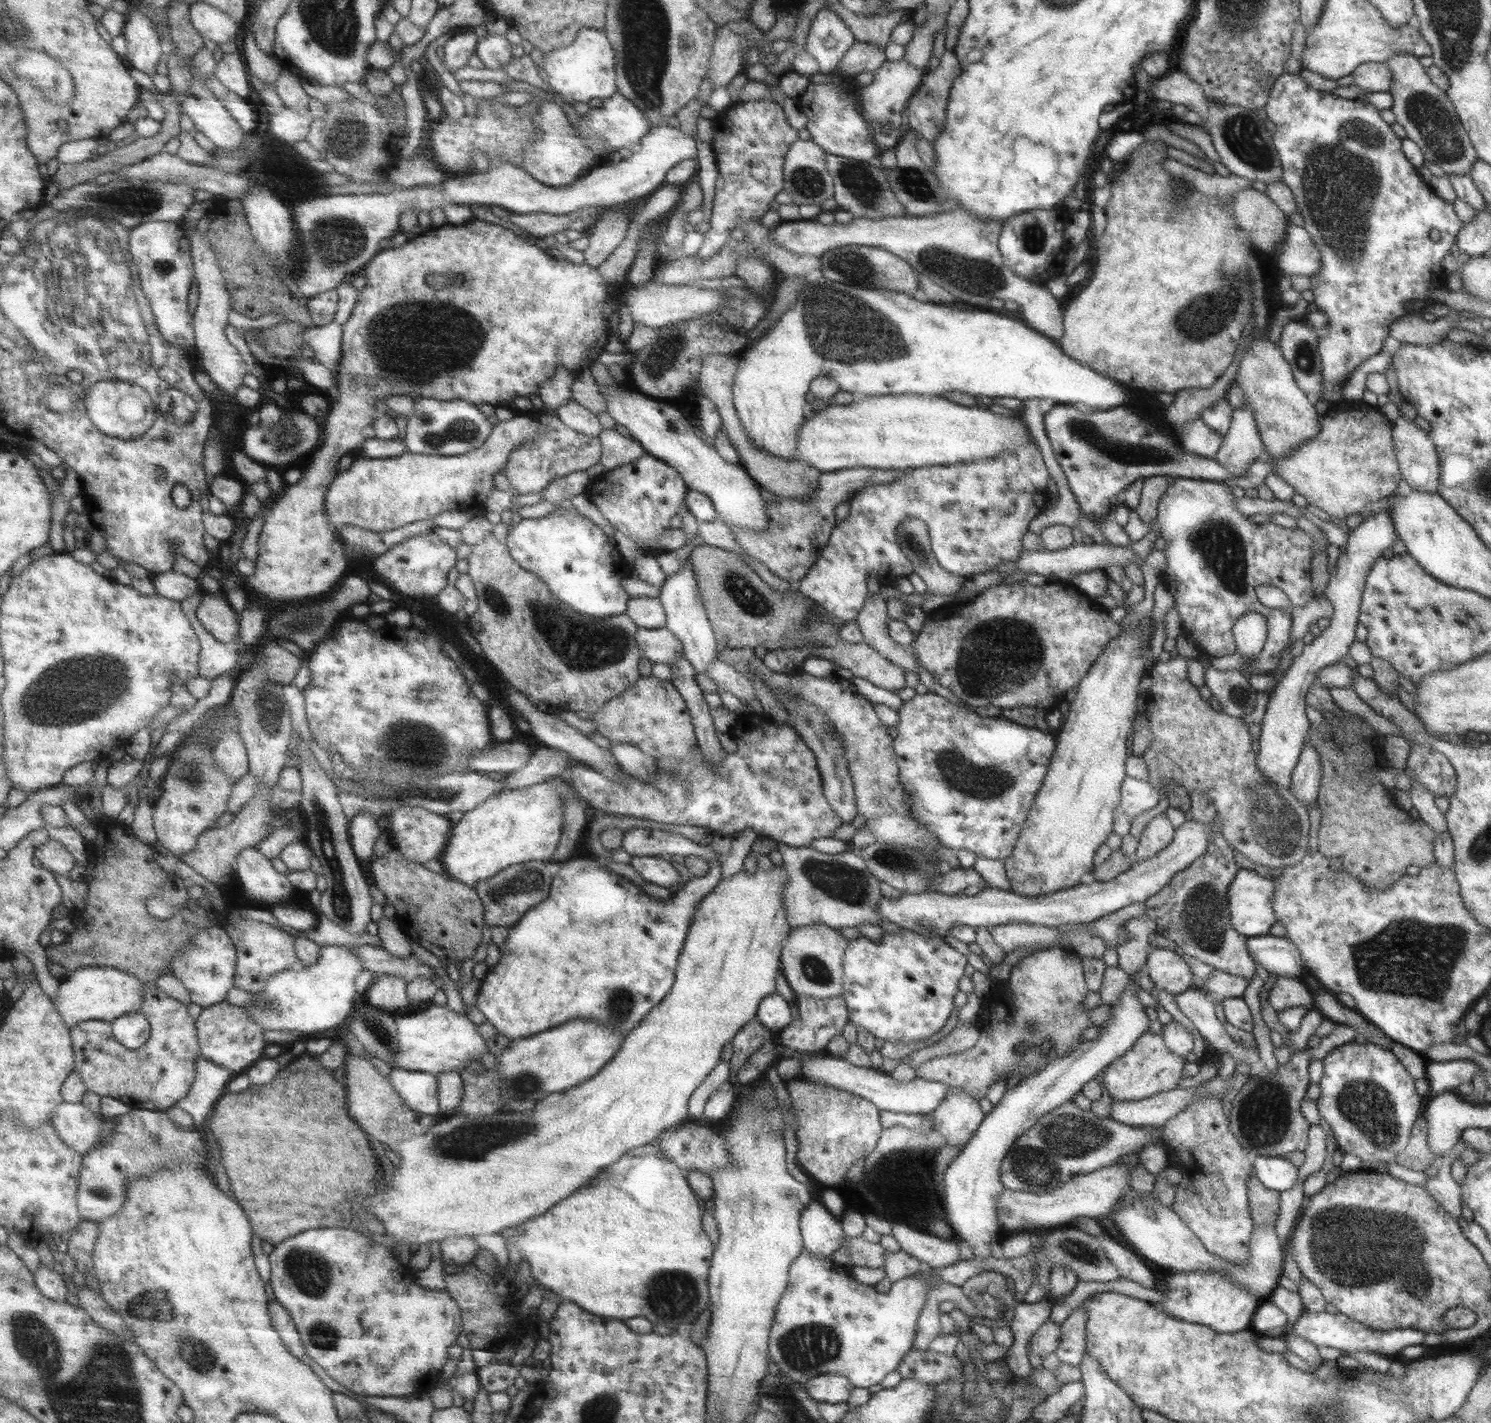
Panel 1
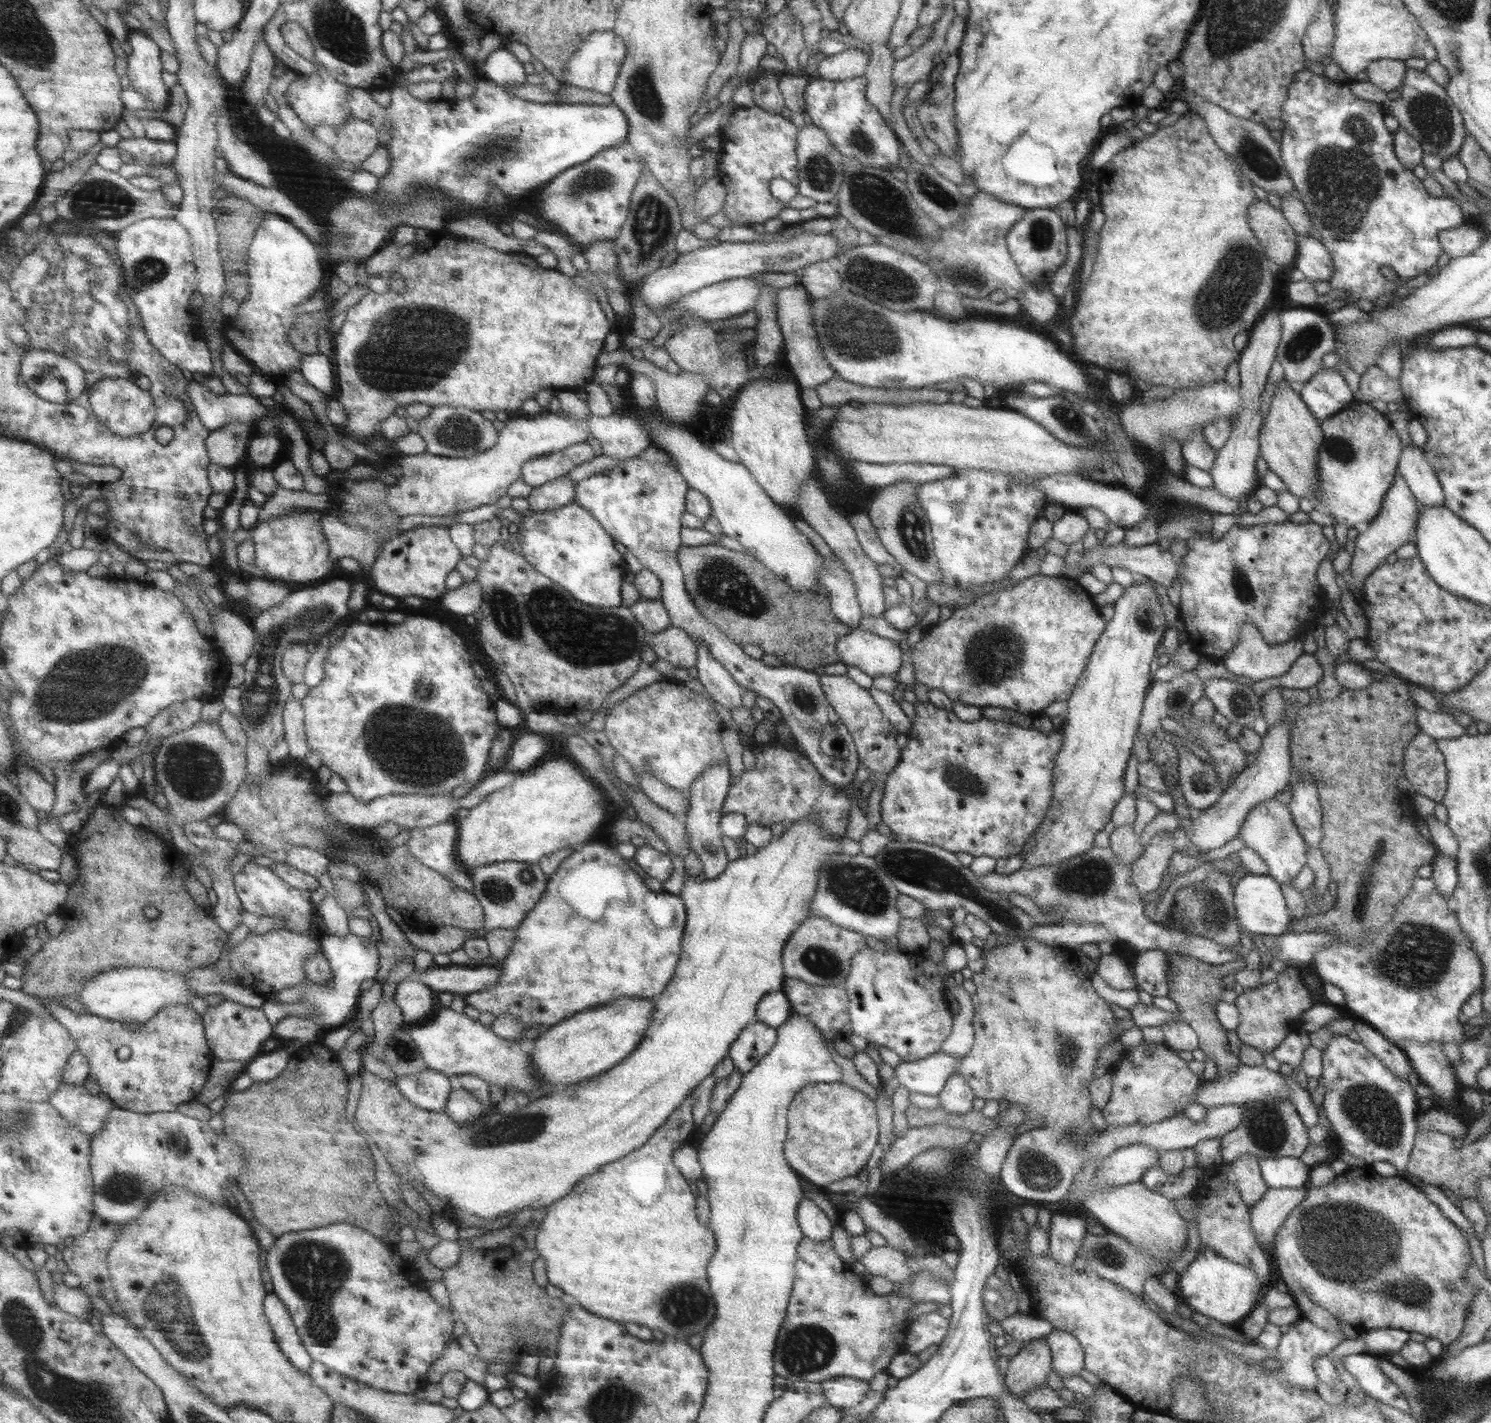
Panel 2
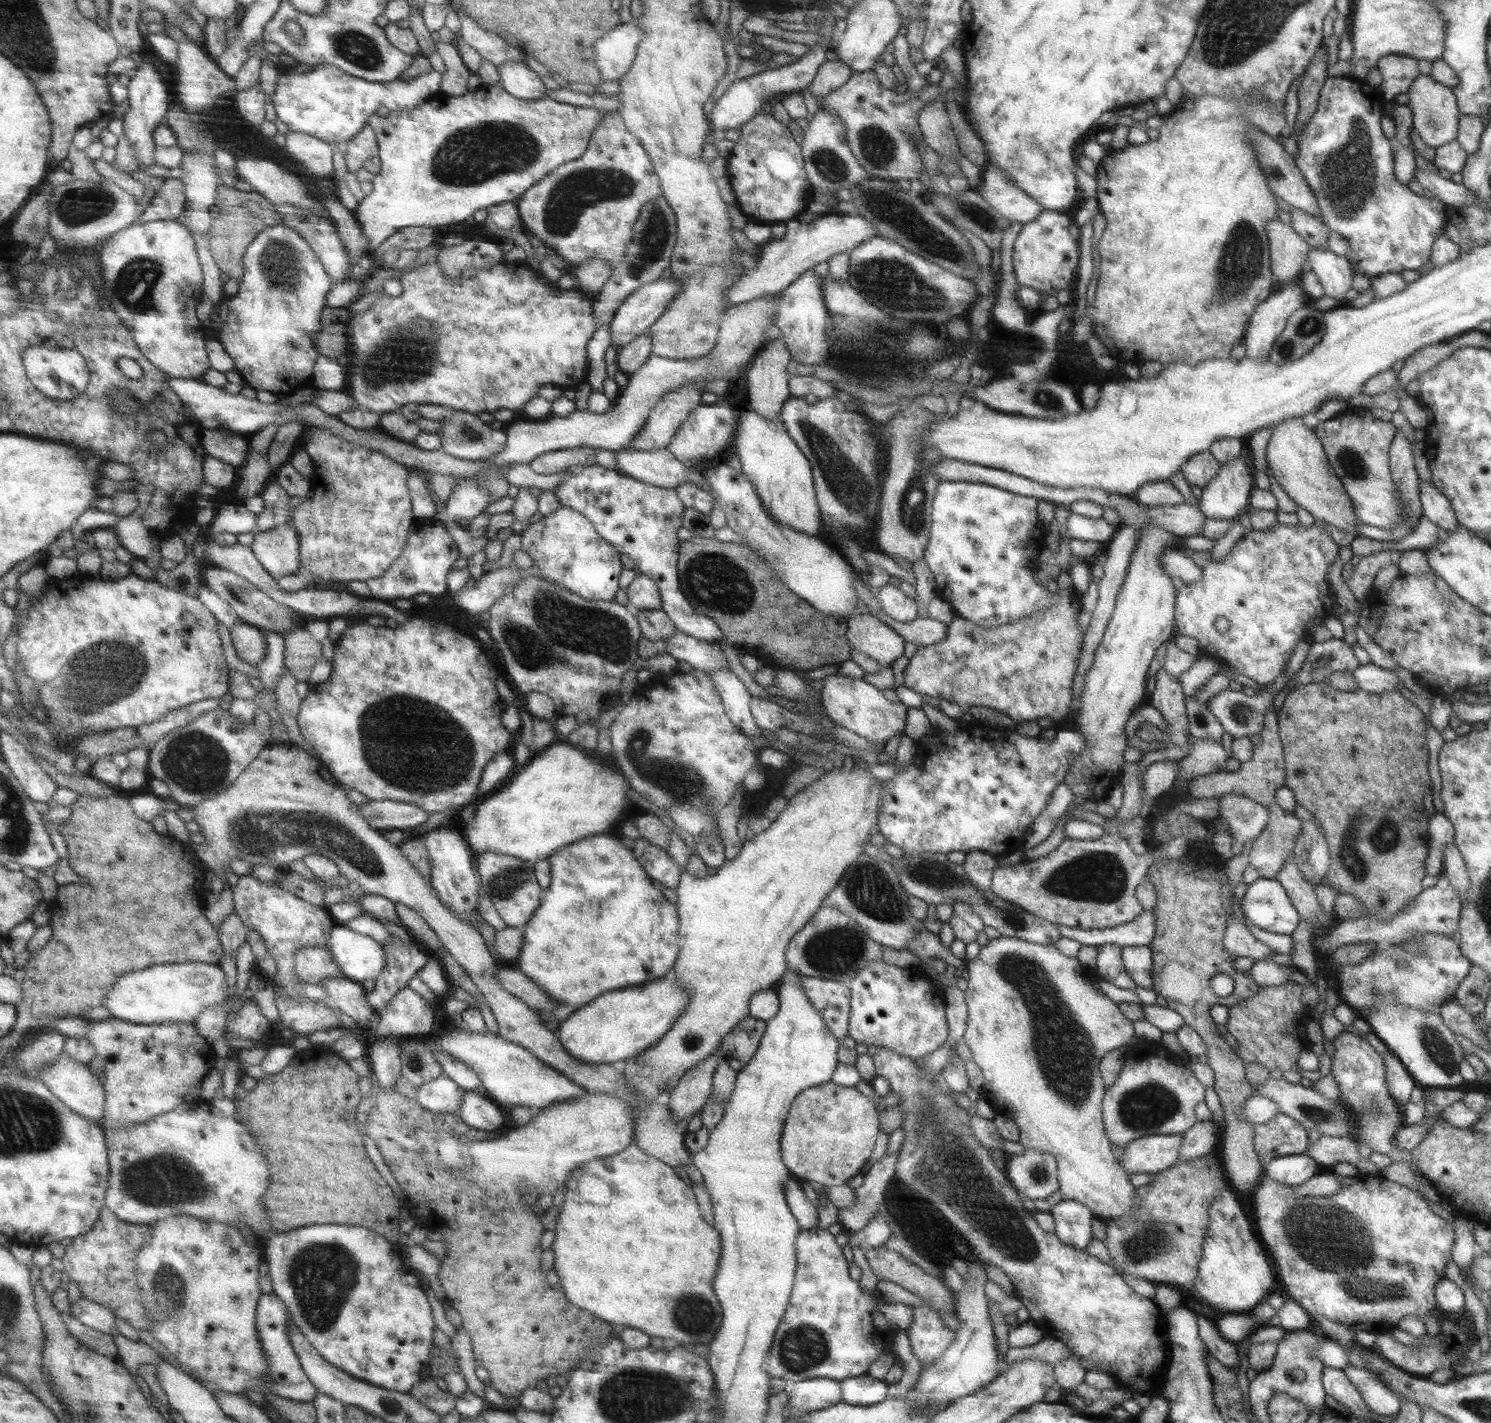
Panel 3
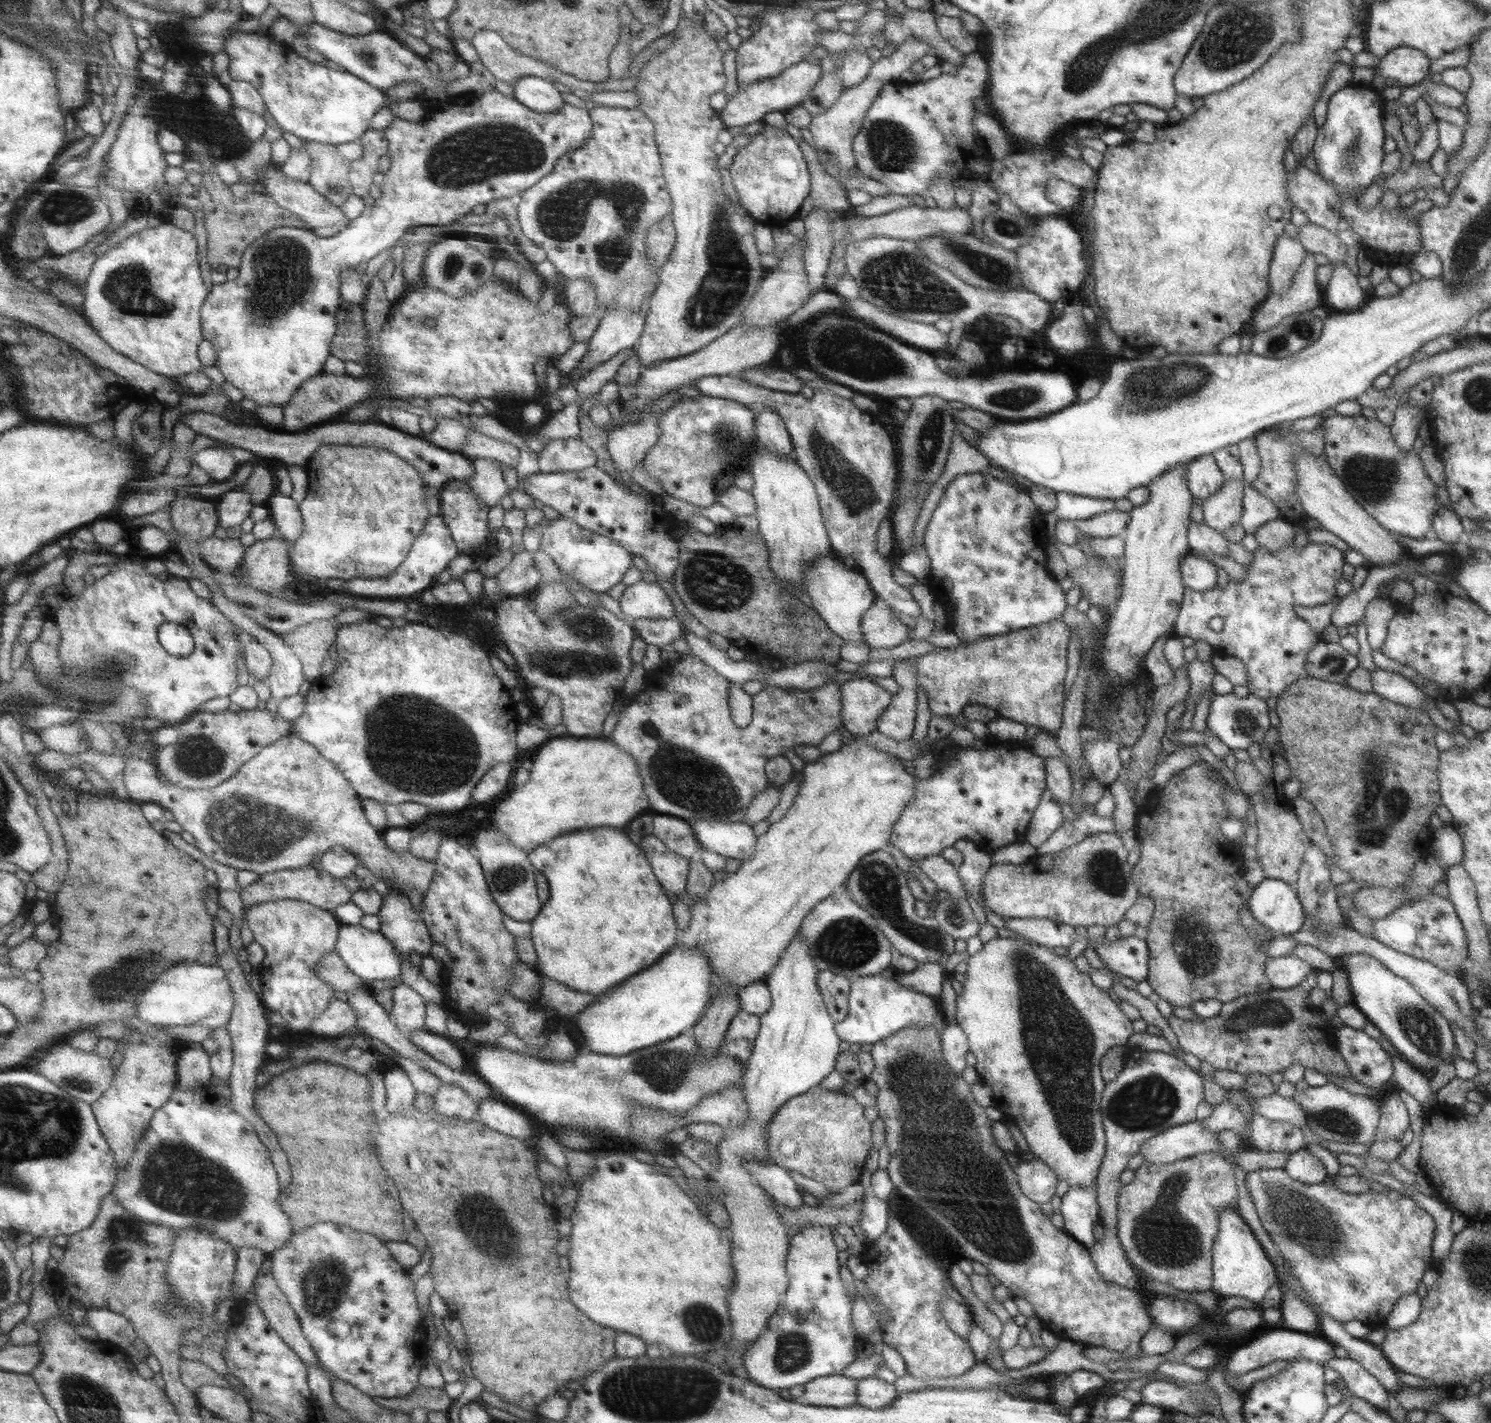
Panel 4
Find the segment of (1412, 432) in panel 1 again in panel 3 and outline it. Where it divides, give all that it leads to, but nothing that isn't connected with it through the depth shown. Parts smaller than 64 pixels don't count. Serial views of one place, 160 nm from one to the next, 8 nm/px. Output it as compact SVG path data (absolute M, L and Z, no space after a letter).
M1421 480L1420 498L1423 506L1423 516L1444 532L1458 529L1455 510L1445 494L1442 494L1432 483Z

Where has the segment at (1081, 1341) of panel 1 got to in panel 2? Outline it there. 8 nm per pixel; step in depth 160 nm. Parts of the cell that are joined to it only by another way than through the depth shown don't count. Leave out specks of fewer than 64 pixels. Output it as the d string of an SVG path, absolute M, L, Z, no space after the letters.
M1053 1330L1039 1340L1048 1343L1052 1352L1053 1372L1058 1377L1080 1376L1084 1372L1085 1353L1073 1334L1068 1334L1063 1330Z

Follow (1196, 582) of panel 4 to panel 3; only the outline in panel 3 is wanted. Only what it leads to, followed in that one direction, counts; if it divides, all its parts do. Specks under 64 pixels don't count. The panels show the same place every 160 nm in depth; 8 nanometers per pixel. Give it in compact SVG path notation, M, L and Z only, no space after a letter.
M1167 548L1161 556L1161 561L1167 573L1180 585L1188 586L1198 582L1203 574L1203 567L1198 566L1192 557L1184 555L1184 551L1179 548Z

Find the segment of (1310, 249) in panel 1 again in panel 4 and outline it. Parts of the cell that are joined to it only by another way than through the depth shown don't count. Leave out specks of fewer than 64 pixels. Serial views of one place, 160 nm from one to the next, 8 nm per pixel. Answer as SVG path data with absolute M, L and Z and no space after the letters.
M1333 263L1332 278L1323 291L1326 308L1340 312L1360 310L1372 297L1368 290L1358 285L1358 273L1345 263Z

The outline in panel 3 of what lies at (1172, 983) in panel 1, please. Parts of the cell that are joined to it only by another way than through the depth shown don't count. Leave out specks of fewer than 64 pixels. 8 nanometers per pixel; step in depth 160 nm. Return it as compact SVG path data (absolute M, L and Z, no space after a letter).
M1149 946L1122 947L1122 960L1126 972L1138 986L1153 988L1153 954Z

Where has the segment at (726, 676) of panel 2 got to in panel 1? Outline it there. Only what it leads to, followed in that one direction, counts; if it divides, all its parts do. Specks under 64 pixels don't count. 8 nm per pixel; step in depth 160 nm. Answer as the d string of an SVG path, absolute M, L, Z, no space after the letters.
M689 557L685 567L671 576L668 575L660 589L661 591L658 597L660 602L663 604L667 616L666 627L668 627L682 641L683 654L692 664L694 671L696 671L696 673L704 673L708 671L708 669L710 669L710 665L718 661L720 648L718 646L711 622L709 621L706 609L704 608L701 594L697 587L697 580L695 579L695 572L693 571L691 562L689 562Z

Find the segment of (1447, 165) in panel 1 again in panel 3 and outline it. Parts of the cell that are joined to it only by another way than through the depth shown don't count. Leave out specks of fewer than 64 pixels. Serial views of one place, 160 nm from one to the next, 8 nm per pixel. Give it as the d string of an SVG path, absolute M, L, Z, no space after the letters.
M1420 75L1412 83L1407 104L1413 112L1413 128L1429 148L1437 149L1454 140L1458 134L1459 106L1453 88L1440 84L1431 75Z

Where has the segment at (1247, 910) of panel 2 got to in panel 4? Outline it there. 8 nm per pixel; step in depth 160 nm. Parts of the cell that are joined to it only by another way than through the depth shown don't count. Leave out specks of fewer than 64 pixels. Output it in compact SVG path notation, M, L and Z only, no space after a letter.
M1266 877L1253 889L1248 904L1253 917L1274 936L1294 935L1304 925L1305 912L1295 886Z

